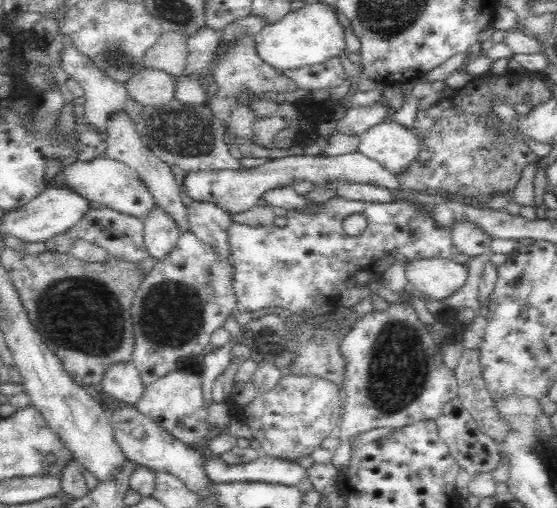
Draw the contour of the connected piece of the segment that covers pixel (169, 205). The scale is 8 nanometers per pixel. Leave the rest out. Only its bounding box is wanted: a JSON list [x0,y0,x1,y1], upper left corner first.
[103,107,189,232]

